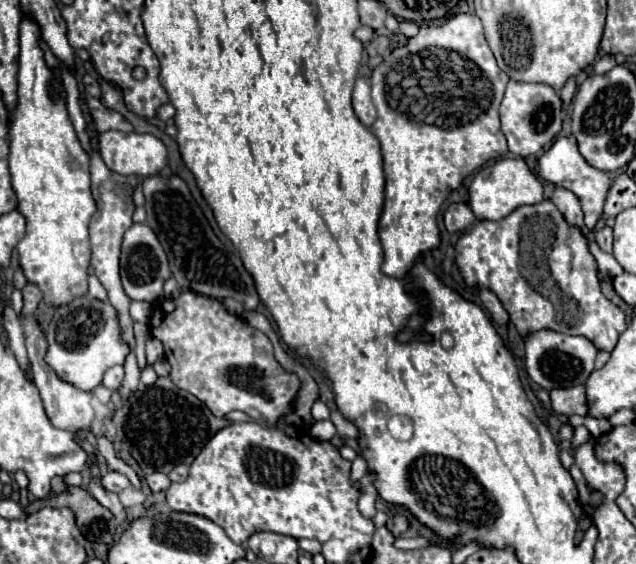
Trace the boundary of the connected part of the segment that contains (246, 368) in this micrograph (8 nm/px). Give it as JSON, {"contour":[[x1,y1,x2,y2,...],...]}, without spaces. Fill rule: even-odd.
{"contour":[[189,290,183,292,177,300,163,300,159,306,155,306,155,312,153,312,153,316,151,316,151,336,159,338,159,340,163,342,163,346,165,346,165,358,171,362,171,380,173,380,173,384,177,384,181,390,187,390,187,392,191,392,193,396,197,396,201,402,205,402,207,408,209,408,215,416,225,416,225,414,229,414,229,412,233,412,233,410,241,410,241,412,249,414,249,416,255,418,255,420,277,422,279,418,283,418,285,414,291,412,291,404,293,404,293,400,295,400,295,396,297,396,297,392,299,392,299,388,301,388,299,376,297,376,295,372,287,372,287,370,275,360,275,356,273,356,273,344,271,344,271,340,269,340,261,330,251,328,243,318,237,318,235,314,227,312,227,308,225,308,219,300,213,300,213,298,209,298,209,296,201,296,201,294,195,294,195,292,189,292]]}

